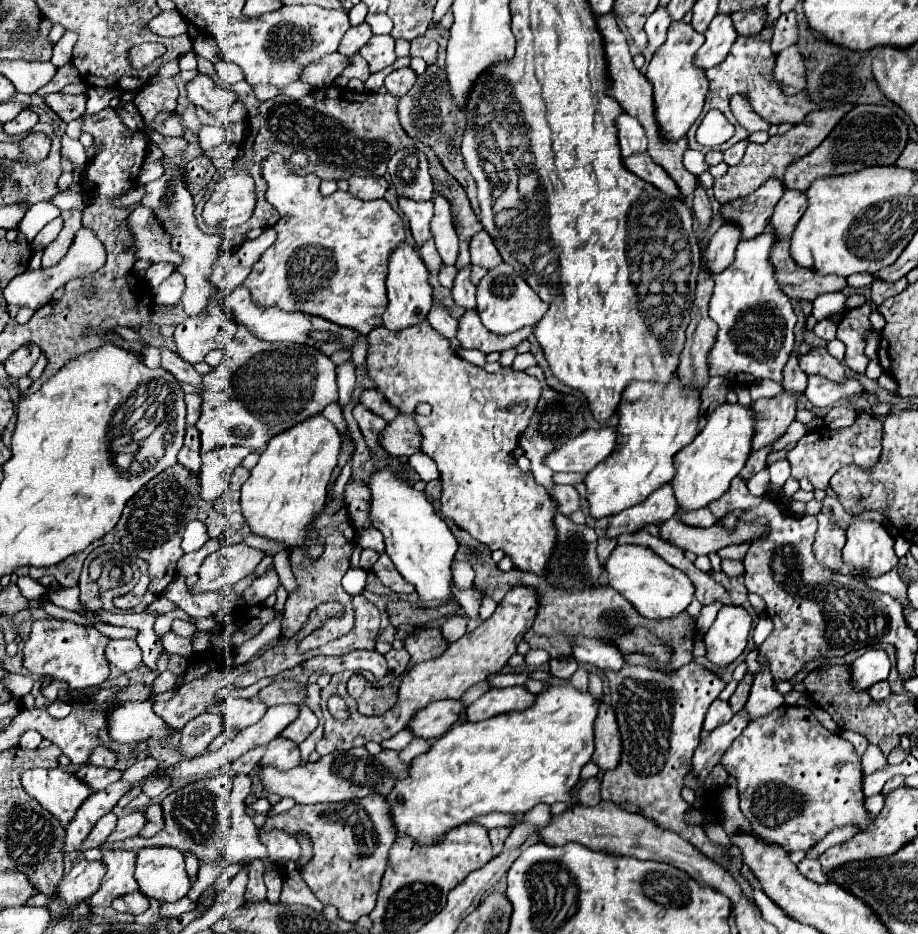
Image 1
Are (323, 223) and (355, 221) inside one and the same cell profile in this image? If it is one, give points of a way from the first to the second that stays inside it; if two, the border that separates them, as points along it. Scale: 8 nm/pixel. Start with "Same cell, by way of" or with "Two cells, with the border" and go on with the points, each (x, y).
Same cell, by way of (339, 224)

